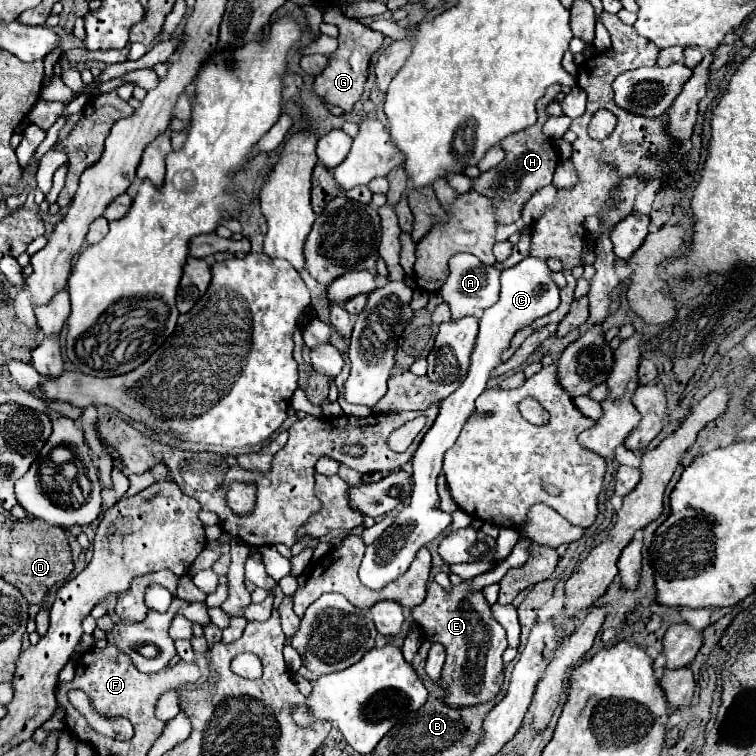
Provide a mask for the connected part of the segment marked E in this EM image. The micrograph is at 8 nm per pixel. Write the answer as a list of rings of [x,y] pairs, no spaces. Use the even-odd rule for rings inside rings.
[[[468,580],[454,586],[452,592],[446,592],[436,582],[432,582],[428,586],[426,600],[412,610],[412,616],[414,616],[414,622],[422,628],[426,640],[438,642],[446,650],[446,664],[444,664],[444,670],[442,670],[442,680],[444,682],[440,682],[440,684],[446,688],[446,700],[448,700],[448,704],[452,704],[452,708],[488,702],[500,692],[502,682],[504,682],[502,654],[508,648],[508,642],[504,640],[504,628],[490,614],[490,604],[486,602],[482,590],[474,592]]]

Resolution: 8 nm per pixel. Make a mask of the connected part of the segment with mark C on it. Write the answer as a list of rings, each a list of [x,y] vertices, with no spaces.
[[[528,256],[516,266],[502,270],[500,284],[502,284],[500,300],[494,306],[486,308],[484,316],[480,318],[480,332],[478,332],[476,346],[470,356],[470,370],[468,370],[466,380],[456,392],[452,392],[448,398],[440,402],[438,418],[434,420],[432,428],[426,432],[418,450],[414,452],[414,458],[412,458],[414,488],[412,488],[410,504],[396,516],[396,522],[390,528],[386,528],[384,534],[374,544],[366,548],[364,560],[360,564],[360,580],[364,586],[372,590],[380,590],[386,584],[404,576],[416,552],[422,546],[426,546],[430,540],[440,536],[452,524],[452,516],[440,510],[440,498],[437,492],[437,478],[442,470],[442,456],[456,442],[464,420],[470,416],[474,408],[476,398],[486,390],[486,382],[492,370],[502,364],[500,356],[510,346],[510,340],[514,338],[514,334],[522,330],[524,326],[532,324],[536,318],[550,314],[560,304],[560,288],[552,280],[552,270],[548,268],[546,258]]]

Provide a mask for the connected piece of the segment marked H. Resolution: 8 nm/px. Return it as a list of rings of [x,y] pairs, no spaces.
[[[560,86],[548,88],[548,92],[544,94],[544,100],[540,100],[540,104],[538,104],[538,122],[534,126],[522,130],[522,132],[516,132],[516,134],[504,138],[502,148],[506,150],[506,158],[496,168],[482,172],[480,178],[472,180],[476,192],[498,200],[496,202],[498,224],[510,224],[510,222],[518,220],[522,214],[522,208],[530,200],[530,196],[534,192],[538,192],[540,188],[552,184],[552,174],[554,174],[554,168],[558,164],[558,154],[556,154],[552,142],[544,136],[542,126],[550,118],[546,112],[546,106],[550,102],[554,102],[554,96],[558,96],[558,92],[560,92]]]

